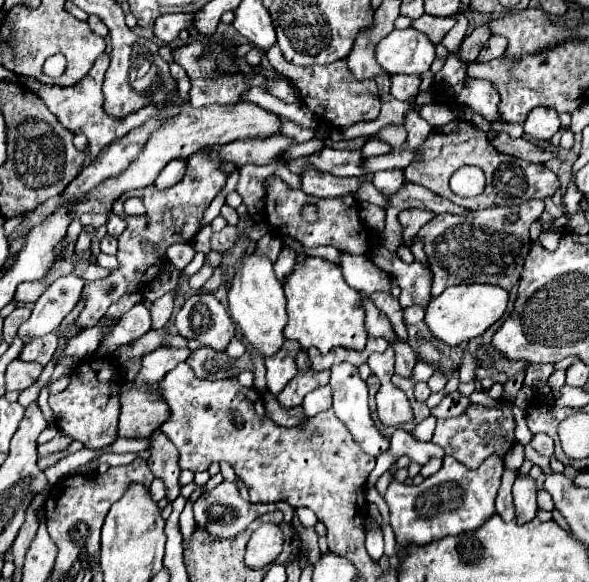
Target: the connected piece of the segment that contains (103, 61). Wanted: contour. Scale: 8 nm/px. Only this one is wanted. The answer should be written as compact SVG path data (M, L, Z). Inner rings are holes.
M103 54L95 60L93 68L89 70L89 76L85 76L85 80L77 82L75 86L69 86L69 88L61 88L61 86L47 86L47 84L41 84L39 80L31 80L31 78L21 78L23 86L29 88L31 92L37 92L37 96L45 102L45 106L61 120L61 124L65 124L65 128L73 130L75 134L85 134L89 138L89 150L91 152L91 158L95 158L107 144L111 144L113 140L129 134L133 128L139 128L141 124L145 124L145 120L153 118L157 114L155 106L149 104L145 106L143 110L139 110L139 114L133 114L133 116L127 116L123 120L115 120L111 116L107 116L103 112L103 94L101 94L101 86L103 86L103 76L105 76L105 70L109 66L109 54Z

